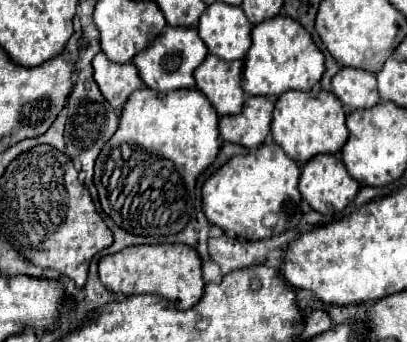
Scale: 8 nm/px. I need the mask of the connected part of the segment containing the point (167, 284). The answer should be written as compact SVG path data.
M158 244L158 246L132 246L116 254L100 258L98 264L102 284L114 294L158 294L172 300L180 310L192 308L204 294L202 260L192 246L186 244Z

